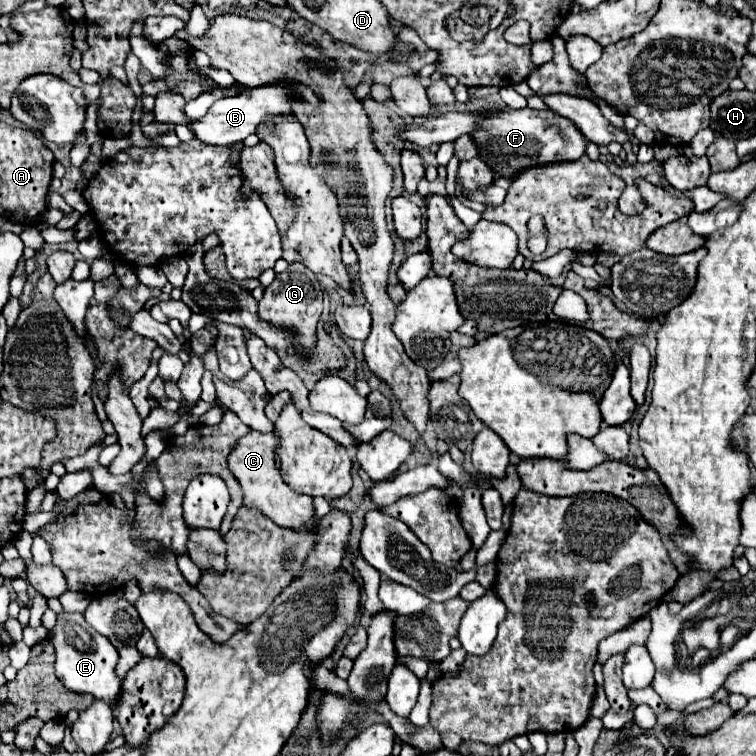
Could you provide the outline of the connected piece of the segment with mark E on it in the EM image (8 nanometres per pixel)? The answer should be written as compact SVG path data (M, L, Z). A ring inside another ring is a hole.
M58 613L56 625L52 629L52 643L56 651L56 675L58 679L76 693L90 693L96 699L104 699L110 705L118 699L120 693L120 679L116 677L116 663L118 663L118 651L114 645L102 637L100 633L94 633L90 625L86 625L84 615L80 613Z

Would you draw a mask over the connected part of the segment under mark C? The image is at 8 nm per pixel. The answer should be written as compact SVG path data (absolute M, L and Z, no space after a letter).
M254 431L238 439L234 451L228 455L228 467L244 491L244 507L258 509L280 527L288 527L288 529L316 527L316 511L314 511L312 499L306 495L294 493L280 477L280 471L274 463L276 445L278 445L278 437L274 433L264 435L264 433Z

